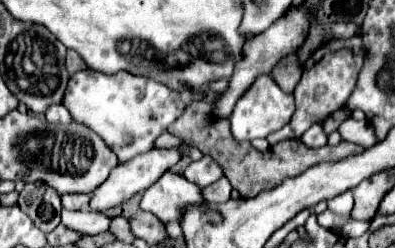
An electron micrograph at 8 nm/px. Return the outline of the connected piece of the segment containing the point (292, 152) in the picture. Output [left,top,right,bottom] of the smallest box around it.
[169,101,363,197]

